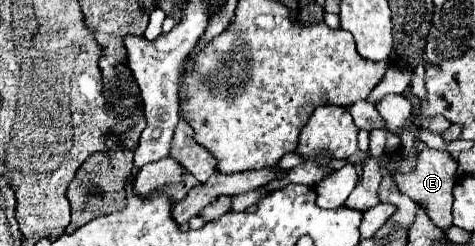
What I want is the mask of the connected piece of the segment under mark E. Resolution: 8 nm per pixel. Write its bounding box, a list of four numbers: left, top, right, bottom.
[393,145,458,229]

